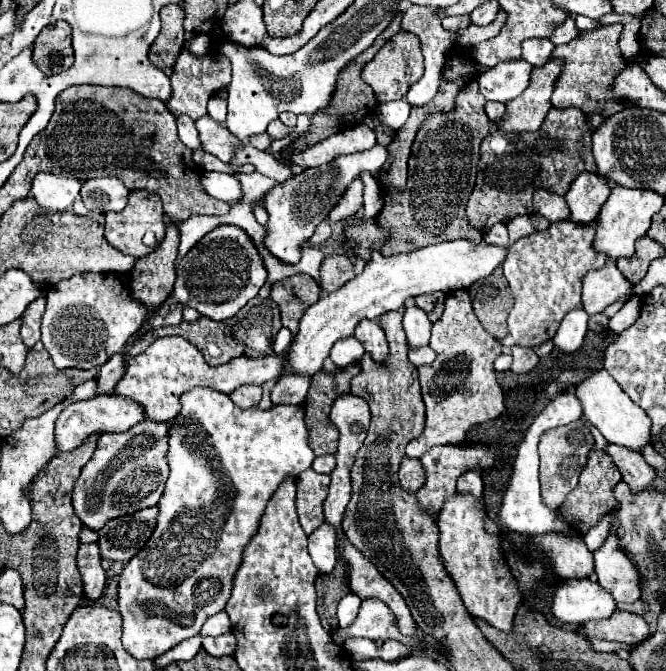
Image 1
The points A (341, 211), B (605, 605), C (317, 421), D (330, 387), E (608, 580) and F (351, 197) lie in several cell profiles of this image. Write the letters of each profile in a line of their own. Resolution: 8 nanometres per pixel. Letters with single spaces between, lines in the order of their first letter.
A F
B
C D
E

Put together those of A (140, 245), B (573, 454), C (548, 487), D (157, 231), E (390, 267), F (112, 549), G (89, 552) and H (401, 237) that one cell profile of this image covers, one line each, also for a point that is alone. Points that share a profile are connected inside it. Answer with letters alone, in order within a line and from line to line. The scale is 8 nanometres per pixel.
A D
B C
E
F
G
H

